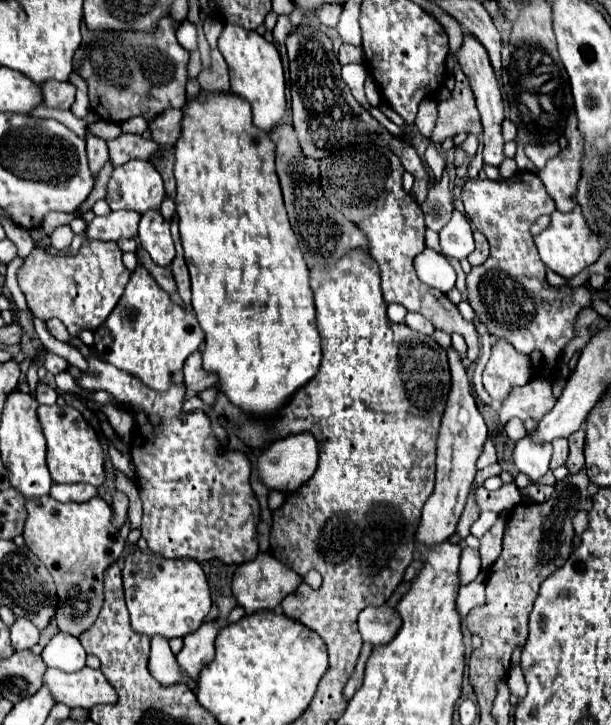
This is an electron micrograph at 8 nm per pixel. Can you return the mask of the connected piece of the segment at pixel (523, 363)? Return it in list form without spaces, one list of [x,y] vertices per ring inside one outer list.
[[[497,340],[483,370],[483,386],[495,402],[503,402],[517,384],[527,384],[533,372],[527,356],[521,356],[509,342]]]

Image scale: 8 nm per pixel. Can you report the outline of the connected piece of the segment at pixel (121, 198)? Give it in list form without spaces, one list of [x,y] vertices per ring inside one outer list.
[[[131,160],[113,170],[105,200],[111,210],[135,210],[139,214],[159,210],[165,200],[161,174],[149,160]]]

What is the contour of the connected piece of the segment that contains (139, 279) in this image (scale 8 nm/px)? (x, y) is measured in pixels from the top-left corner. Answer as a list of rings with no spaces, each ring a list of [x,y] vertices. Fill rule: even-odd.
[[[137,266],[131,274],[119,304],[113,308],[109,320],[95,332],[97,358],[139,378],[155,392],[165,392],[183,382],[183,364],[189,354],[199,350],[201,342],[203,332],[195,314],[171,302],[169,294],[157,286],[143,266]]]

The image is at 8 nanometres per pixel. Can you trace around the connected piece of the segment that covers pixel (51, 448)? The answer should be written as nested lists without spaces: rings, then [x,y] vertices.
[[[45,406],[37,408],[37,416],[47,440],[47,466],[51,478],[57,484],[91,484],[95,488],[103,486],[107,480],[105,472],[105,450],[101,446],[97,430],[83,418],[73,406]]]

